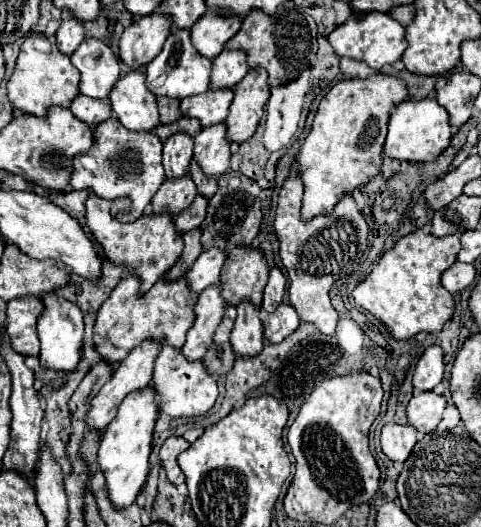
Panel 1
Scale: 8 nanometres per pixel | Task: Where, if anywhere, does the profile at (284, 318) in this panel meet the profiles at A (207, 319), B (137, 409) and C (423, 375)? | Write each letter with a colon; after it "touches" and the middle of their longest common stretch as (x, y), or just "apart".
A: apart
B: apart
C: apart

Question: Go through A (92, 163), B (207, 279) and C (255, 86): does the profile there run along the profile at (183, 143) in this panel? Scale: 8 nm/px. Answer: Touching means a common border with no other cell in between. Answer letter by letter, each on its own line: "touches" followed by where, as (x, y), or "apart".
A: touches (161, 160)
B: apart
C: apart

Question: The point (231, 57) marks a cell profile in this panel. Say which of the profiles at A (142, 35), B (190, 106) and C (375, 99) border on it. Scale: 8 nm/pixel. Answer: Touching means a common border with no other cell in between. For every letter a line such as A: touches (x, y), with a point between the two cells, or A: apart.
A: apart
B: touches (220, 88)
C: apart

